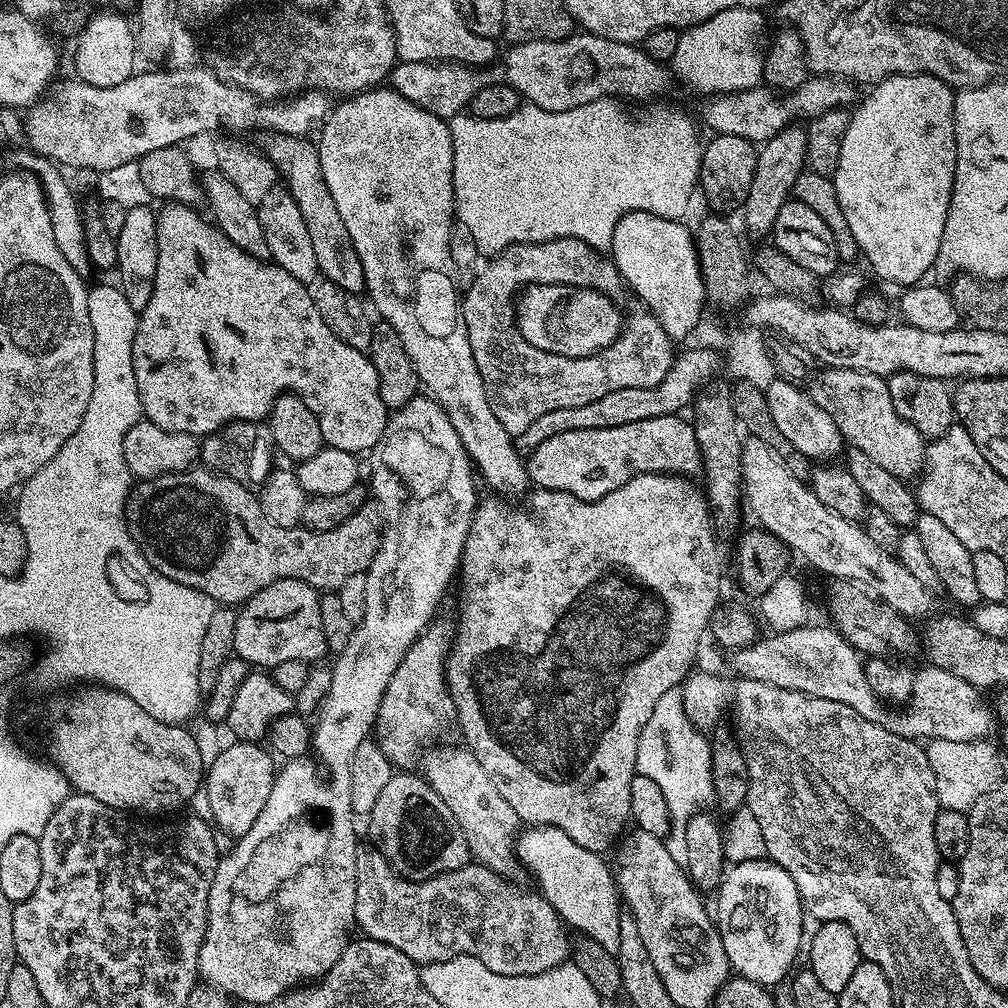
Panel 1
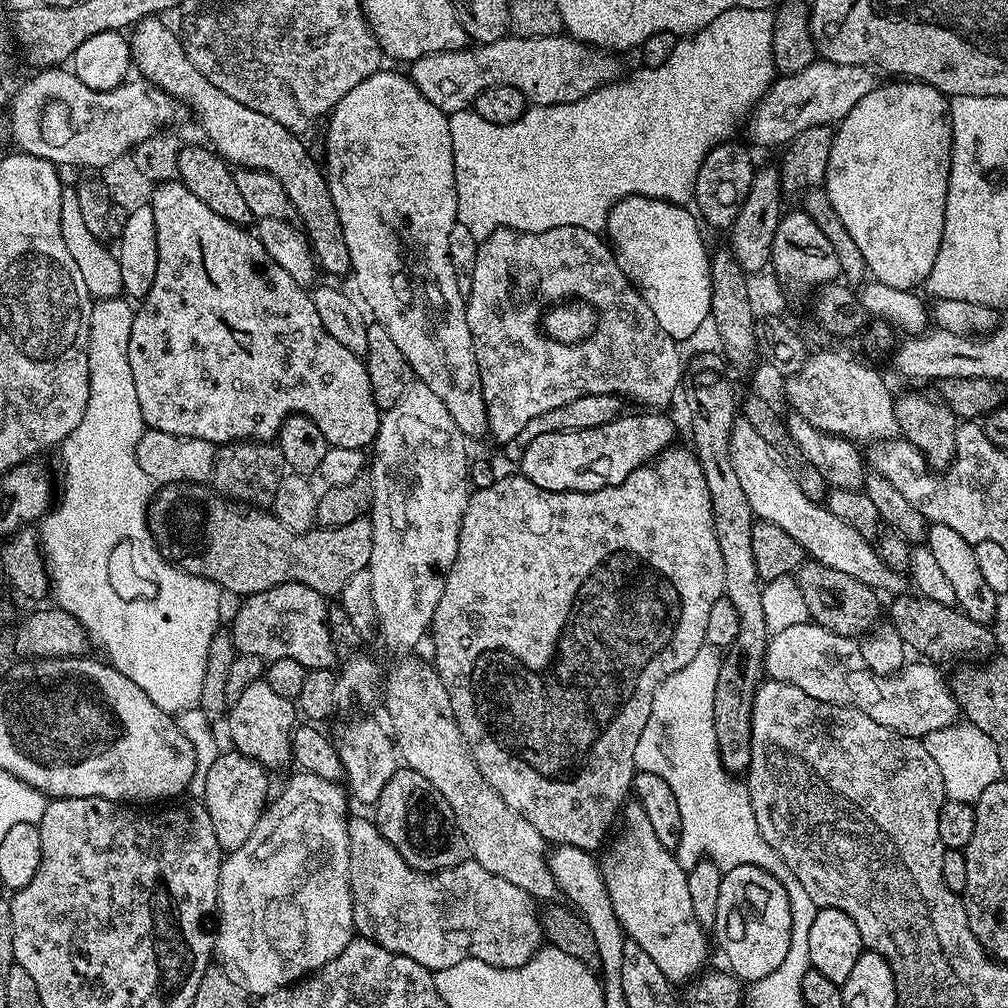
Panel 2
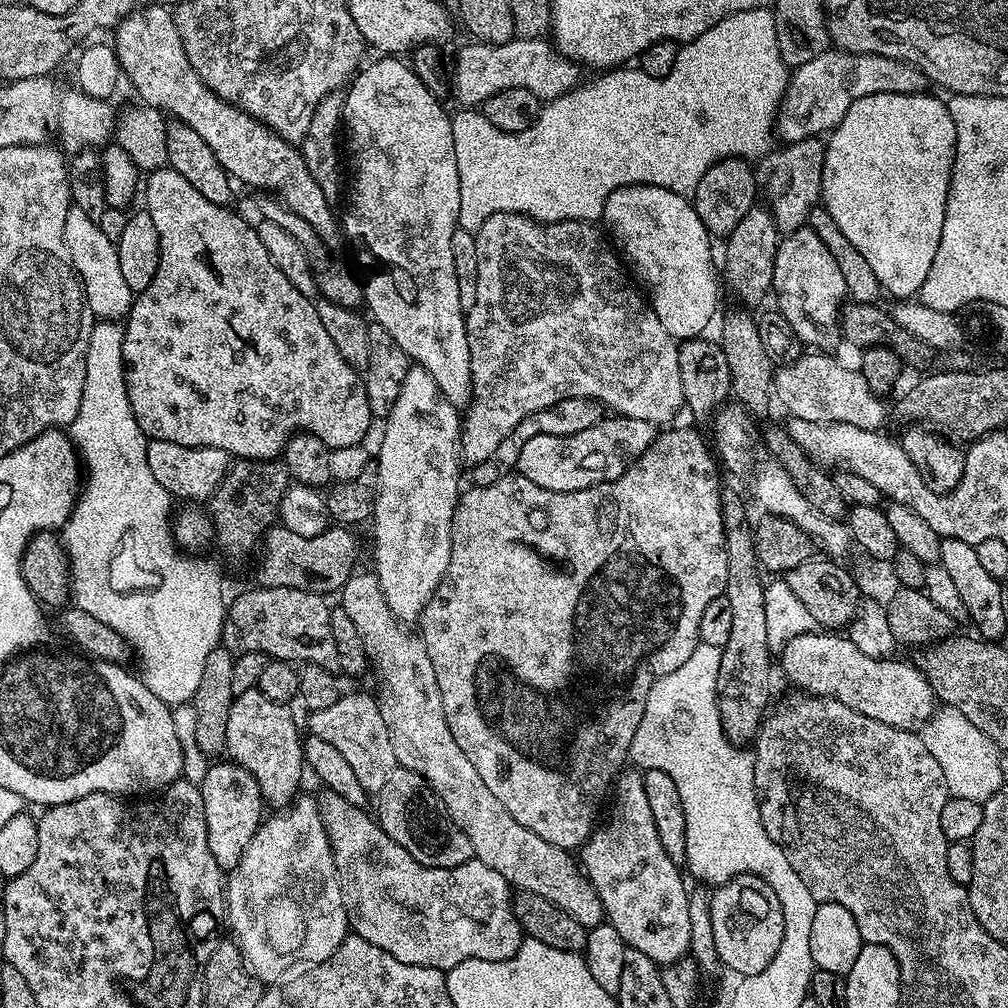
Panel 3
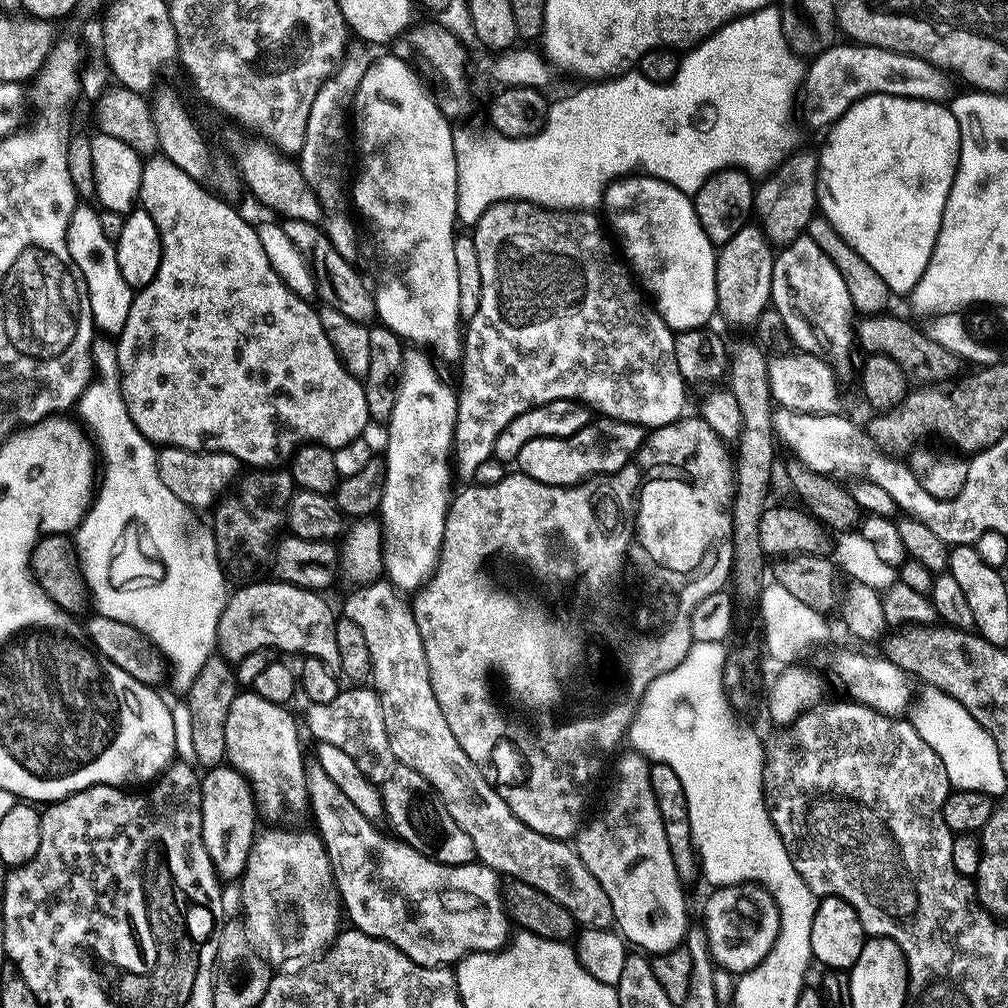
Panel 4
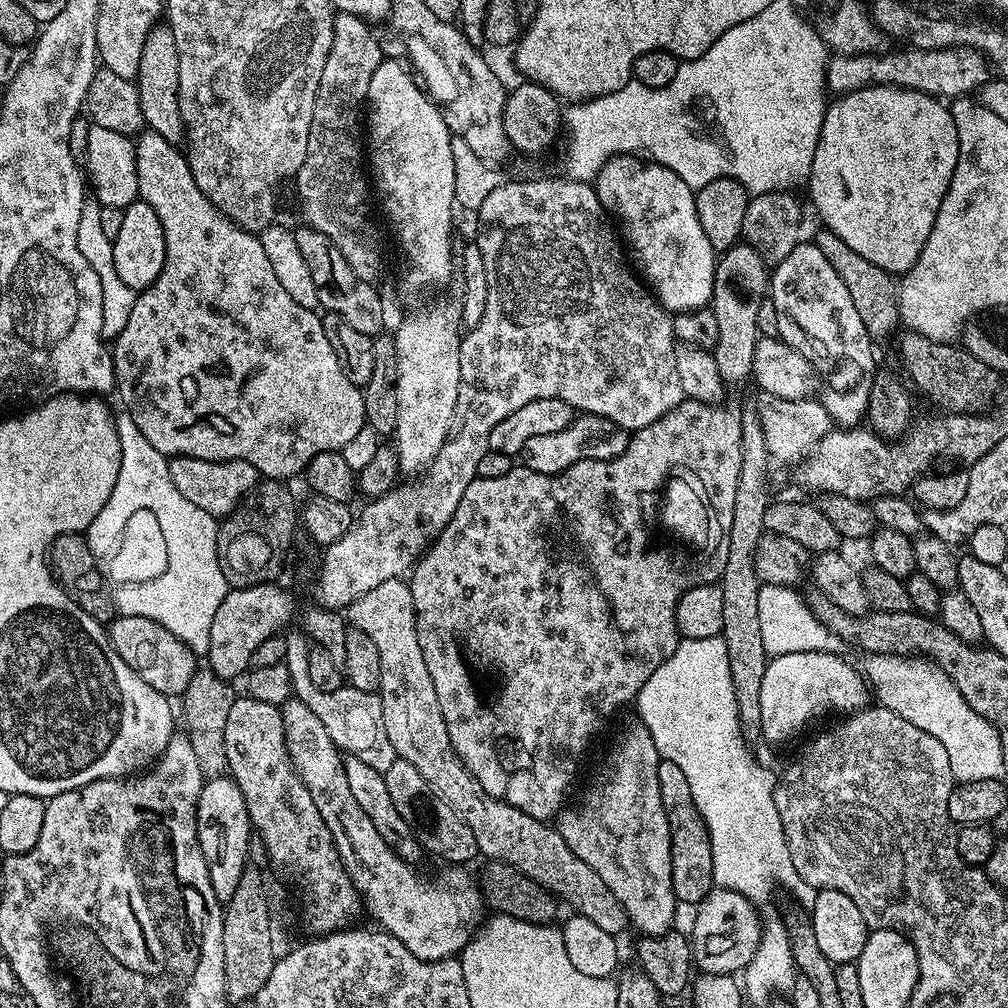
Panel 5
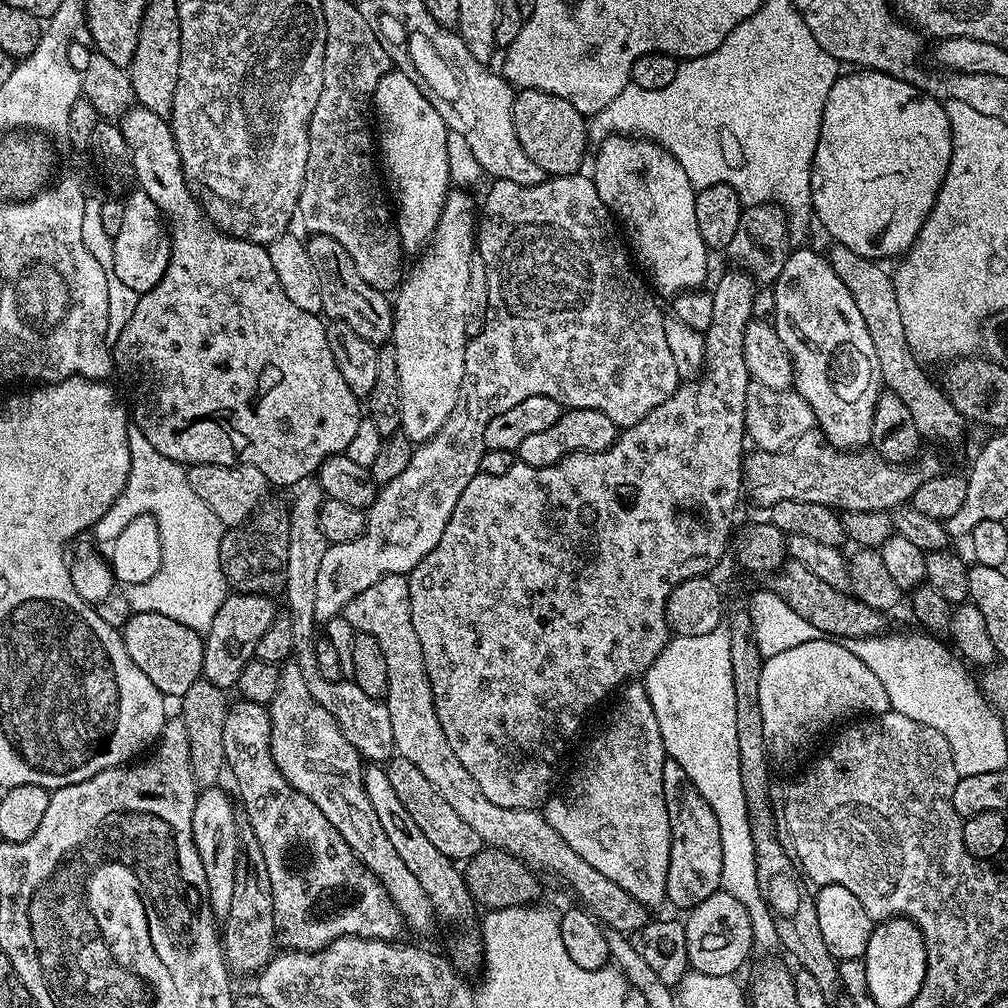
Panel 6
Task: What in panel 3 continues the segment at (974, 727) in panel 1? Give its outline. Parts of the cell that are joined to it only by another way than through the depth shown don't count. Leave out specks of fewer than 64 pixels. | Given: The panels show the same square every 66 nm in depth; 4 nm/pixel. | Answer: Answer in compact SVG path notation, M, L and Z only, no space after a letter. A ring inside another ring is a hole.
M832 632L797 633L779 653L785 674L811 695L834 699L875 721L911 729L927 723L936 709L935 692L915 665L870 658L845 635Z

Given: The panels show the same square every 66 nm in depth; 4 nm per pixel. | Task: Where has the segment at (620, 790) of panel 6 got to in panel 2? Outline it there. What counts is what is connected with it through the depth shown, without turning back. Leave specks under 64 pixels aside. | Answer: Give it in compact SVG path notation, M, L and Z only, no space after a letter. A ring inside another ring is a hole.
M638 802L625 803L622 824L623 820L625 828L621 830L620 837L616 841L613 839L603 849L604 860L602 856L599 861L600 873L606 882L614 914L624 928L625 937L642 946L642 950L646 950L646 954L654 958L658 970L662 970L662 974L666 974L673 985L683 985L689 978L701 975L705 971L704 963L708 960L708 940L704 937L707 936L706 930L700 925L698 918L694 918L694 902L690 902L687 871L676 859L673 849L658 842L658 834L654 834L654 826L650 826L650 818L646 818L646 810Z

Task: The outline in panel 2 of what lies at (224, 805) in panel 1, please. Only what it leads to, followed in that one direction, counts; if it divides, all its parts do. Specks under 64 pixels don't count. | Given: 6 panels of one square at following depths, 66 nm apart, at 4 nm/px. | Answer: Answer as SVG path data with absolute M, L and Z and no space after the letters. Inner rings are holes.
M224 750L207 775L202 803L210 814L214 834L225 853L238 850L246 838L254 834L254 826L258 826L258 818L270 800L268 776L264 772L267 772L265 765L254 762L249 756L235 750Z

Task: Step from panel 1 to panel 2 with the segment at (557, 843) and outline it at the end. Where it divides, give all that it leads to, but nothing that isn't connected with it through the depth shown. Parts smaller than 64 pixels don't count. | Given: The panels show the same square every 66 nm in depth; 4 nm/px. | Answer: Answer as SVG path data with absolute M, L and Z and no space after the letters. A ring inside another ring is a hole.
M567 846L557 847L553 852L556 853L548 856L548 864L552 867L557 889L569 900L565 901L577 915L584 919L586 926L590 926L591 932L594 933L594 942L598 942L602 983L610 994L622 994L622 950L626 937L623 926L614 914L614 906L610 902L610 894L600 873L597 857L593 853Z

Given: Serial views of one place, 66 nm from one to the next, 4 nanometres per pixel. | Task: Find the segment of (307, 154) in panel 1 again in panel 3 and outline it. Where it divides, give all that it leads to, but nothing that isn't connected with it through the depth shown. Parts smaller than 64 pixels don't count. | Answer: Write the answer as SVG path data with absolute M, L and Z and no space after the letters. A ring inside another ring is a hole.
M148 4L138 6L128 16L124 17L114 29L114 47L116 57L120 63L120 71L130 83L136 87L139 99L150 108L167 110L172 108L172 112L181 123L190 126L214 150L218 162L228 172L233 181L241 180L244 184L249 184L252 188L264 188L265 193L275 194L281 204L285 204L298 218L306 218L310 226L322 238L322 242L330 250L336 250L342 240L342 228L338 223L338 216L332 213L332 204L328 201L328 196L324 193L324 188L320 176L310 174L310 166L306 166L304 153L299 147L290 142L286 142L279 136L273 128L266 127L260 120L254 119L250 114L246 114L241 108L235 108L233 104L227 104L218 94L214 94L202 82L202 78L190 66L190 58L186 58L186 50L182 50L182 38L178 38L178 26L176 17L171 11L168 12L160 4Z

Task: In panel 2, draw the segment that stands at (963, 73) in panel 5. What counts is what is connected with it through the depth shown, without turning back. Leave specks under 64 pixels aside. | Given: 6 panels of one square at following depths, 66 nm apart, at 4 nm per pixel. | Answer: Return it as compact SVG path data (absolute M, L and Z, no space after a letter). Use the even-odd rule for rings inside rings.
M817 58L801 72L781 75L773 80L768 87L768 93L752 109L750 119L746 124L746 132L748 128L753 142L761 144L764 148L776 148L779 144L787 146L796 139L798 134L802 134L802 130L810 130L814 126L823 124L832 126L844 120L846 114L850 114L850 110L854 110L854 106L858 106L858 102L862 102L862 98L866 98L866 94L870 94L870 90L878 87L876 76L877 73L866 64L835 64L829 60Z

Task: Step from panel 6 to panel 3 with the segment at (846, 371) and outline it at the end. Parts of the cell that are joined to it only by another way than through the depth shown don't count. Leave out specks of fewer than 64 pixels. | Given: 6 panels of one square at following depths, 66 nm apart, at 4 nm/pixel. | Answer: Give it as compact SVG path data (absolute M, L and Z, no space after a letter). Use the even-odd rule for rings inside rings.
M802 227L797 232L787 233L779 241L776 250L776 261L774 262L774 274L772 275L771 291L776 292L775 307L784 315L786 322L794 326L794 334L804 345L812 346L815 340L837 340L841 339L841 311L846 304L846 293L844 290L844 279L838 270L838 262L826 250L826 242L814 234L810 227Z

